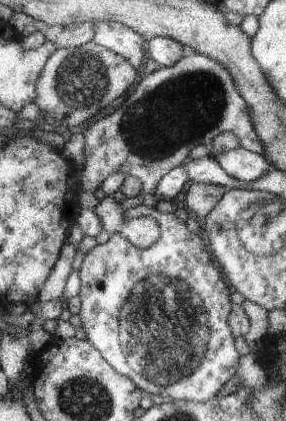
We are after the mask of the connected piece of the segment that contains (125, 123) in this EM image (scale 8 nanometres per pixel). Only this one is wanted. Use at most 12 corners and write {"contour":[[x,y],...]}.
{"contour":[[209,55],[147,73],[84,138],[81,190],[116,171],[145,204],[223,131],[264,155]]}

